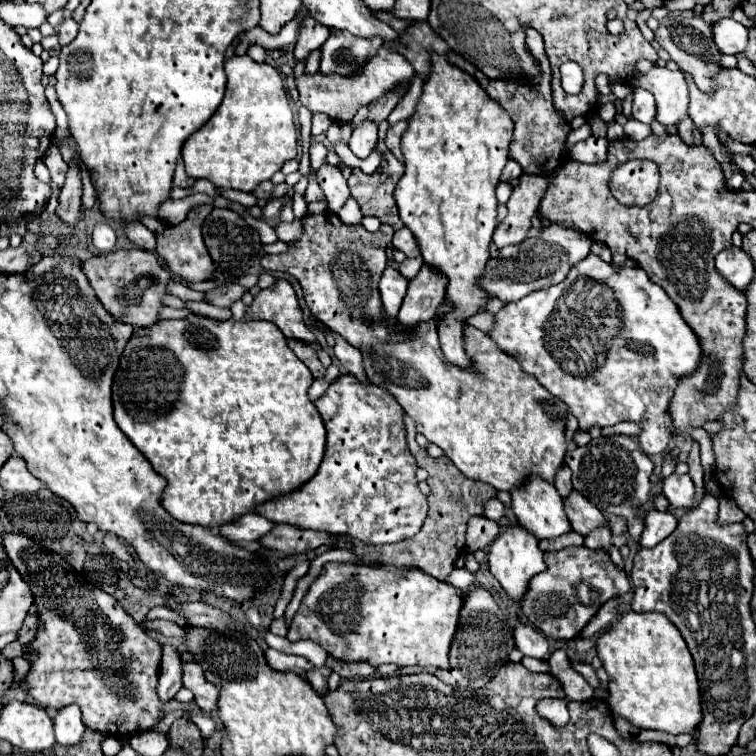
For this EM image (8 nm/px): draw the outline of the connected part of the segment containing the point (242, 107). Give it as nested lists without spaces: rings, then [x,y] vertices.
[[[232,56],[226,62],[226,94],[212,118],[196,130],[192,136],[186,138],[182,146],[182,158],[186,164],[186,174],[192,178],[206,178],[214,186],[232,188],[242,192],[252,192],[260,182],[270,180],[286,160],[296,158],[296,128],[294,116],[288,104],[288,96],[284,92],[280,72],[270,64],[258,64],[250,56]]]

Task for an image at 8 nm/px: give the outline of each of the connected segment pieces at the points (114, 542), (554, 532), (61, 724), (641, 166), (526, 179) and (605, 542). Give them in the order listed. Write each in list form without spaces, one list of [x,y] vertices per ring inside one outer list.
[[[106,538],[104,540],[104,544],[120,558],[120,560],[132,560],[132,556],[130,556],[130,552],[128,552],[128,548],[126,548],[126,544],[124,542],[120,542],[118,538]]]
[[[530,478],[526,486],[518,486],[510,496],[518,522],[536,538],[556,538],[570,532],[564,502],[554,484],[542,482],[542,478]]]
[[[70,704],[62,710],[58,710],[58,714],[54,718],[54,734],[56,734],[58,744],[62,744],[62,746],[78,744],[82,740],[84,730],[86,730],[86,726],[82,724],[78,706]]]
[[[628,160],[610,178],[610,190],[620,204],[646,206],[658,195],[660,170],[650,160]]]
[[[522,174],[518,186],[514,186],[510,200],[506,202],[508,216],[494,230],[494,244],[498,248],[520,244],[528,230],[530,220],[538,212],[538,206],[546,194],[548,180],[544,176]]]
[[[600,526],[598,530],[592,530],[588,536],[586,536],[586,546],[592,548],[592,550],[606,550],[612,546],[612,540],[610,540],[610,528],[608,526]]]

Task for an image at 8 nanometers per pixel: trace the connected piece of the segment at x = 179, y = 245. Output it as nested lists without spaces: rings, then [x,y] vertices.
[[[210,204],[196,206],[188,212],[184,222],[180,222],[176,226],[168,226],[164,232],[156,234],[156,240],[158,240],[156,242],[156,254],[166,262],[166,266],[170,268],[172,274],[180,276],[186,282],[208,280],[210,274],[216,270],[212,264],[212,258],[204,246],[204,240],[202,240],[202,220],[210,214],[210,210],[212,210]]]

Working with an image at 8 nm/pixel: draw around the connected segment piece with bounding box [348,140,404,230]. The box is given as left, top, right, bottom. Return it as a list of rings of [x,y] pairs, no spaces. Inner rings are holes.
[[[382,140],[376,142],[376,150],[378,150],[380,158],[384,160],[384,164],[374,174],[364,174],[360,168],[354,168],[352,176],[348,178],[348,188],[350,188],[352,198],[360,204],[360,210],[364,216],[374,216],[382,224],[390,224],[394,230],[400,230],[404,224],[398,216],[398,208],[396,208],[396,200],[394,200],[392,192],[394,192],[400,176],[404,174],[404,164],[400,160],[396,160],[394,154],[390,154],[390,150],[386,148],[386,144]]]

